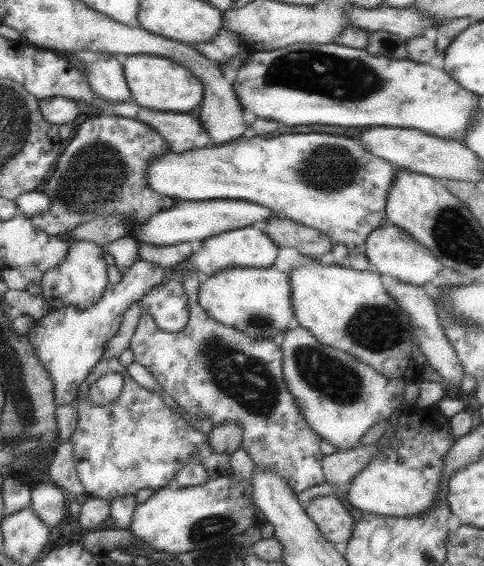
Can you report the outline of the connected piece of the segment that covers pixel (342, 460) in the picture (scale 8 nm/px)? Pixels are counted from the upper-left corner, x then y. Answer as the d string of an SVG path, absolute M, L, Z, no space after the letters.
M382 421L378 424L372 426L364 436L359 439L359 445L354 446L353 448L348 448L347 450L340 450L332 443L328 443L324 440L321 441L321 452L323 453L323 476L325 481L337 487L340 495L344 495L344 498L347 495L350 482L356 477L357 473L360 473L366 464L373 458L375 453L378 453L379 447L375 441L380 439L380 436L386 431L388 426L392 426L390 421Z

